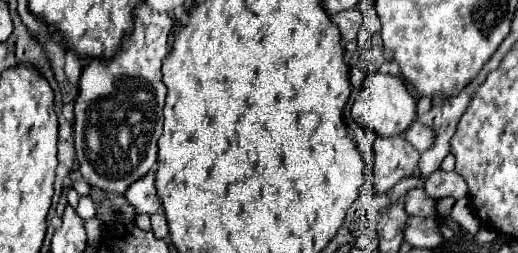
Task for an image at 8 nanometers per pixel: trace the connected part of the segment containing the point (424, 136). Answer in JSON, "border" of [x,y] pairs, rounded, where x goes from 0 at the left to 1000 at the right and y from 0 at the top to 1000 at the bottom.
{"border":[[[797,482],[793,506],[778,530],[786,561],[793,561],[809,601],[820,601],[832,577],[832,506],[817,498],[813,482]]]}

